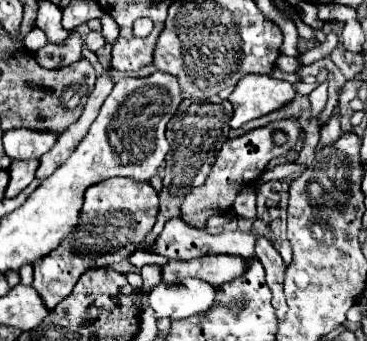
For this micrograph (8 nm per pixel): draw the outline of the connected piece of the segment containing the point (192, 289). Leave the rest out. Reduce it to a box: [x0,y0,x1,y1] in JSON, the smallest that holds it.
[149,278,215,320]

